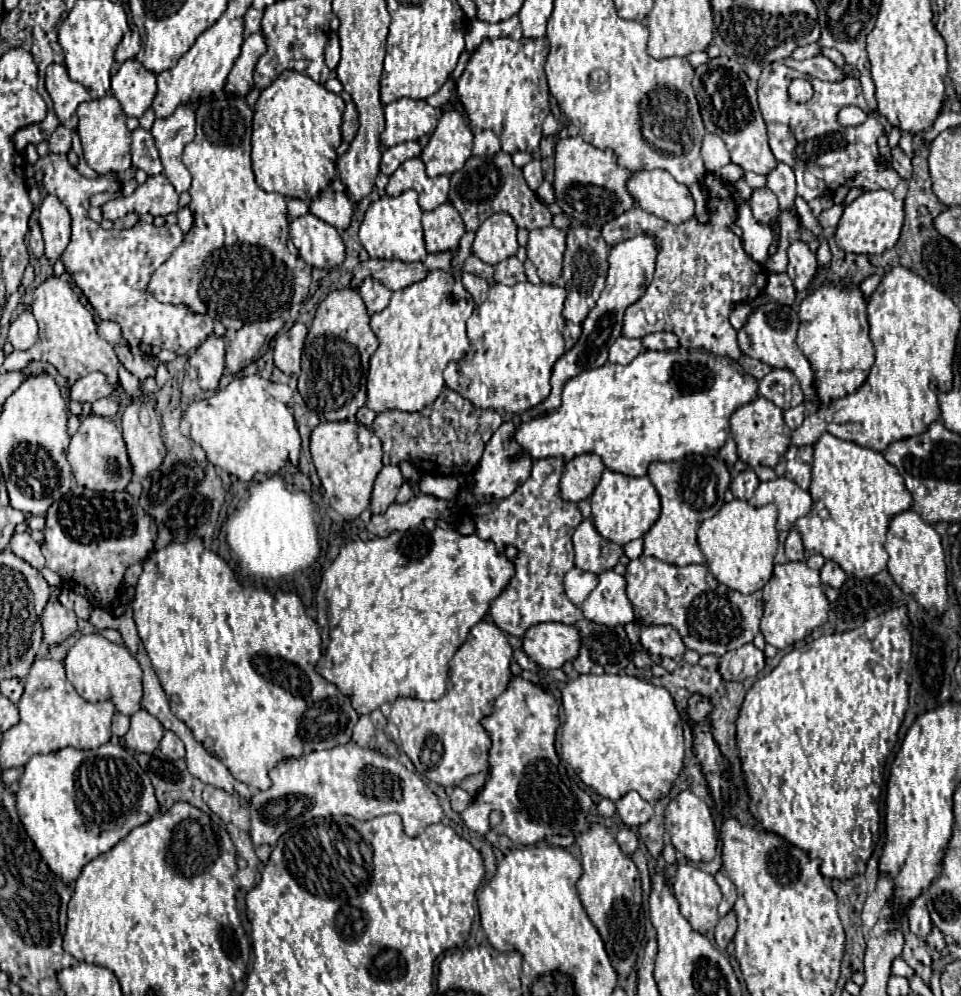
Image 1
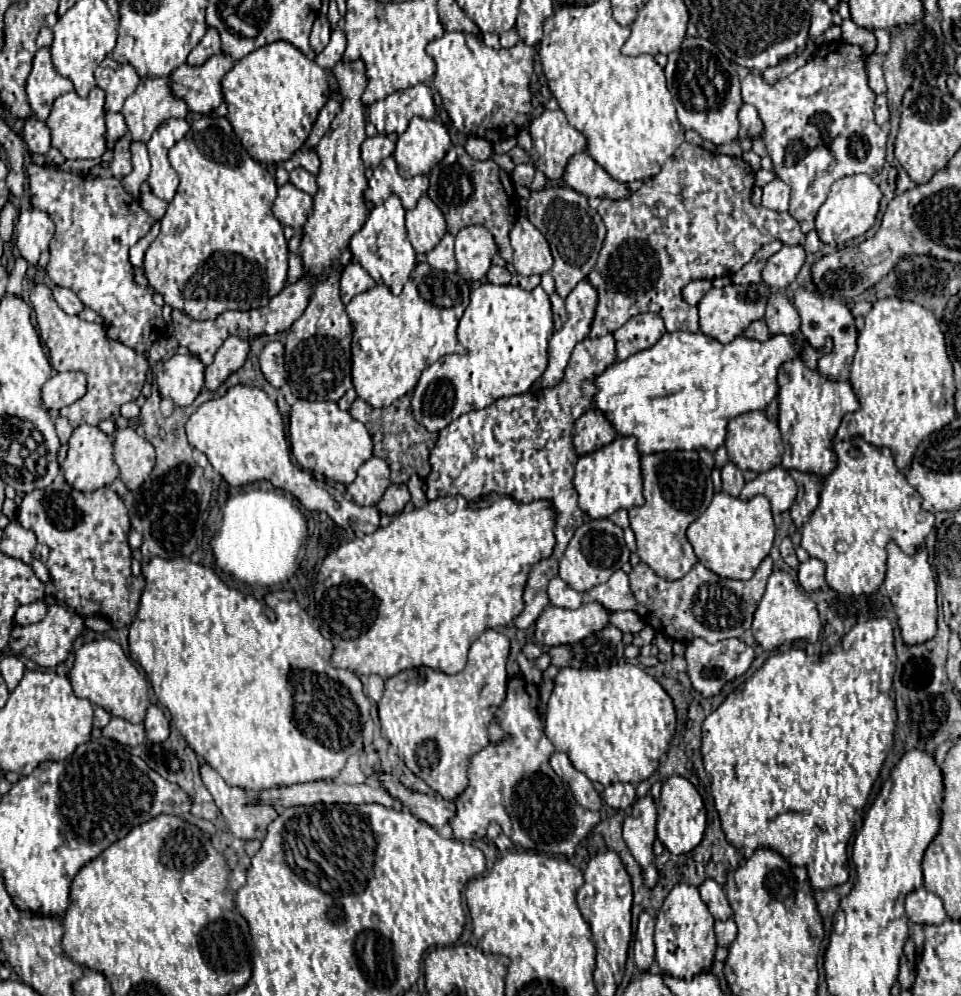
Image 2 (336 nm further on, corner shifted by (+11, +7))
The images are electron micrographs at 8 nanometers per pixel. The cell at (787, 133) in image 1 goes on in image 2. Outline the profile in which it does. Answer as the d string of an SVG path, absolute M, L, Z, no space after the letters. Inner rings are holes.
M844 40L828 42L818 48L818 54L808 60L794 74L778 80L776 84L762 82L758 72L750 72L742 80L742 100L756 106L764 124L764 144L772 158L774 174L792 188L790 214L798 220L814 220L818 208L826 200L832 182L850 174L872 174L884 166L886 158L886 130L874 120L874 98L876 94L868 86L866 54L862 46L848 44Z

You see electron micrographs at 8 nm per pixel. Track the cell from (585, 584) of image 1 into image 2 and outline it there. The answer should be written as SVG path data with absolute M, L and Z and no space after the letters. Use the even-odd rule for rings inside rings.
M552 578L548 584L548 596L552 606L560 608L578 608L582 604L582 594L572 590L562 578Z

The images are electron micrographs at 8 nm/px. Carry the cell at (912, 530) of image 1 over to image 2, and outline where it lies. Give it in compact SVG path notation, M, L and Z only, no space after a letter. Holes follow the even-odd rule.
M894 542L888 544L888 572L884 580L884 588L888 598L894 604L894 612L898 616L898 626L902 640L912 644L924 644L936 636L936 578L928 564L926 550L920 548L914 556L904 554Z

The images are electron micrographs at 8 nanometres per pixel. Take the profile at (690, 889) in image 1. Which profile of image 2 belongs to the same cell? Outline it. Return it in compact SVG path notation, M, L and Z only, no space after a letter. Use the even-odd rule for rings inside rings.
M674 886L674 890L666 896L658 916L656 916L656 962L662 972L672 978L692 980L696 974L708 972L714 962L716 952L716 936L714 936L714 918L706 910L698 888L692 886Z

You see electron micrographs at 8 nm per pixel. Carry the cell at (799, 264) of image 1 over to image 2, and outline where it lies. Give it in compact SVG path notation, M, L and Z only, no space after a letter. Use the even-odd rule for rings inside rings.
M800 288L796 292L794 306L798 306L798 314L802 318L800 332L802 332L804 338L808 338L808 342L814 348L822 348L828 336L834 340L834 350L818 360L818 372L824 378L828 378L828 380L848 380L848 376L850 376L850 362L854 358L856 338L858 338L858 330L854 326L854 318L850 314L850 310L842 302L834 302L830 298L822 298L820 294L808 292L804 288Z

